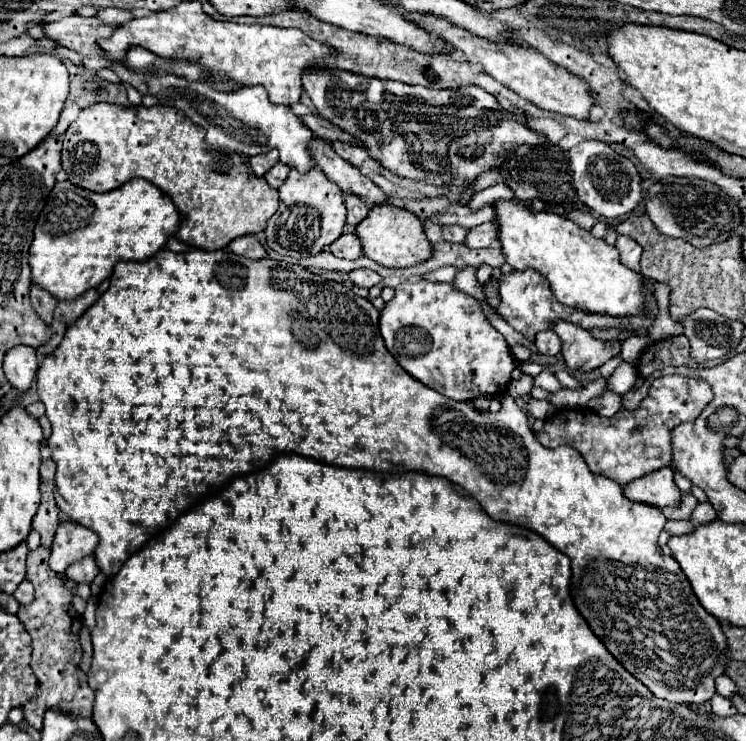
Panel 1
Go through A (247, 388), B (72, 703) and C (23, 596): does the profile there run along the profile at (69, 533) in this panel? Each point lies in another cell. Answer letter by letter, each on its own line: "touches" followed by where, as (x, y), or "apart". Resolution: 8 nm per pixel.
A: touches (90, 530)
B: touches (48, 563)
C: apart

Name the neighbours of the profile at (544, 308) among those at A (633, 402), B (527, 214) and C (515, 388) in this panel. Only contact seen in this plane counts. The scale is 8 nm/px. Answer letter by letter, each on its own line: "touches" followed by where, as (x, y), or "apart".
A: apart
B: touches (559, 300)
C: apart

